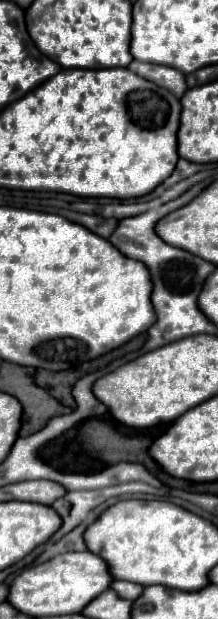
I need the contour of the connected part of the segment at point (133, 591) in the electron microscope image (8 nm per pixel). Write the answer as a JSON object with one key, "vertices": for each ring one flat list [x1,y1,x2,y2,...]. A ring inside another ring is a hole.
{"vertices":[[114,580,112,588,114,588,118,594,122,594,122,598,128,598,128,600,136,600,136,598,144,592,142,586,132,584,132,582,120,582,120,580]]}

